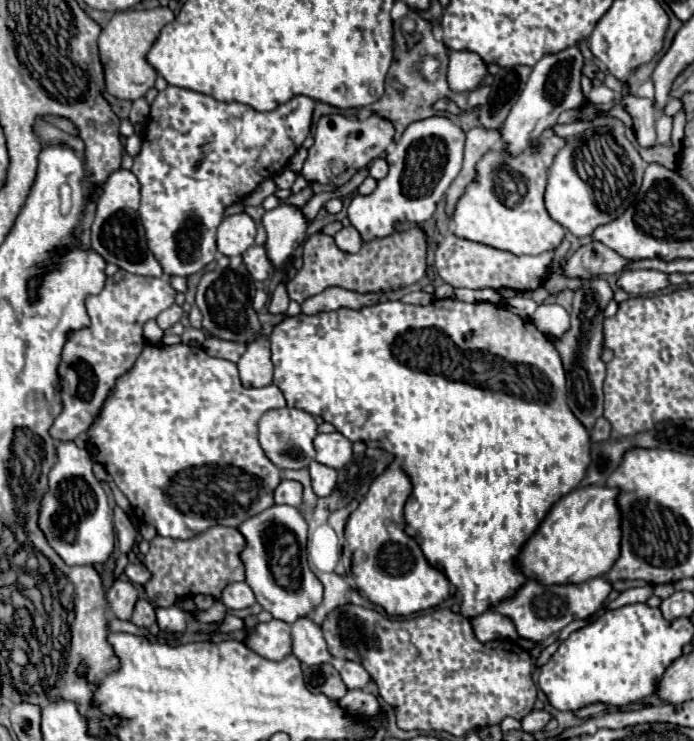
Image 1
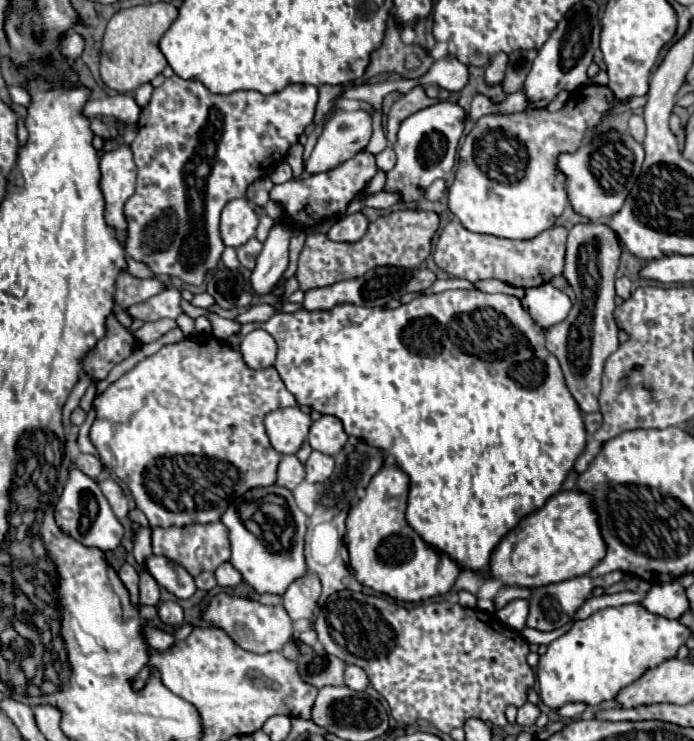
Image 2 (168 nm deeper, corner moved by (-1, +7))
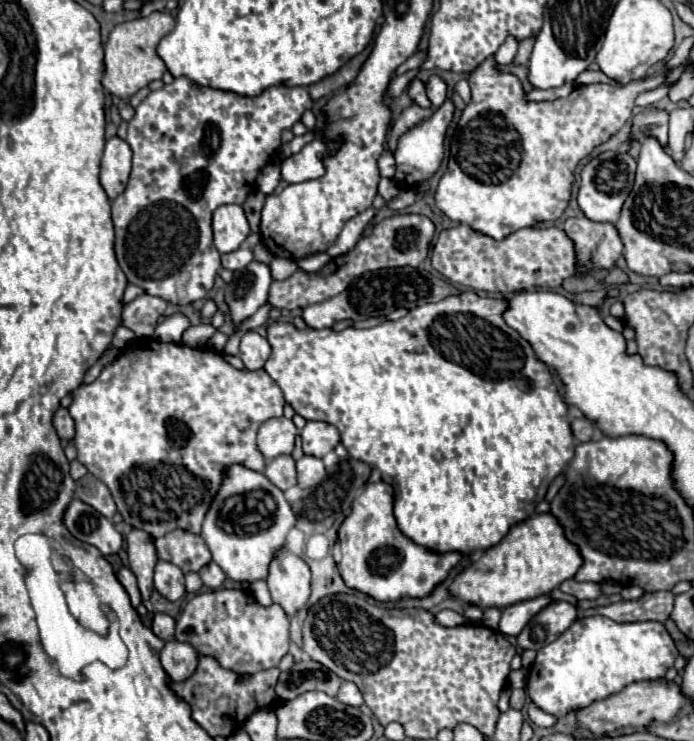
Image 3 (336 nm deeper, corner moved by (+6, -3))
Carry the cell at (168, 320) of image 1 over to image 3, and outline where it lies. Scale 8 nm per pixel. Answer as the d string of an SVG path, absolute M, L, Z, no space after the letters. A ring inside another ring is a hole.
M143 294L127 304L121 312L121 324L137 334L137 338L151 338L157 320L163 316L167 302L157 296Z

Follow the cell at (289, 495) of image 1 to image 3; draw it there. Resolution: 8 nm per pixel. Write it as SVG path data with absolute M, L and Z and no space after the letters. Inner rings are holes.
M291 456L273 458L265 472L263 472L279 490L287 490L297 484L297 472L295 472L295 460Z

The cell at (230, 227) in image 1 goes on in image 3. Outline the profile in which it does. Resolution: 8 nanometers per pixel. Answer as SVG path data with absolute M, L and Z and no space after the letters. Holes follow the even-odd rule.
M225 204L213 212L213 238L215 248L221 254L237 250L247 240L249 234L251 234L249 222L241 206Z

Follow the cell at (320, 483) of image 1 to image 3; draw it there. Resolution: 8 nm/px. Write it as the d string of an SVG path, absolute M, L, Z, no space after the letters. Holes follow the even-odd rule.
M303 456L297 460L297 484L301 488L311 488L317 486L325 476L325 466L319 458L313 456Z

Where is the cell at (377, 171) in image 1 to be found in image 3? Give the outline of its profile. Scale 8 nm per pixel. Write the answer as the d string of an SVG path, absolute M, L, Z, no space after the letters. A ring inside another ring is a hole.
M385 152L381 158L379 158L379 172L381 176L385 178L391 178L395 174L395 158L391 152Z

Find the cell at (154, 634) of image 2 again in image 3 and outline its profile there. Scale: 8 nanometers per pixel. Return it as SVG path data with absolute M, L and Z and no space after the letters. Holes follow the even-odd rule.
M177 640L167 642L161 650L161 666L171 680L185 680L197 666L197 650L191 644L183 644Z

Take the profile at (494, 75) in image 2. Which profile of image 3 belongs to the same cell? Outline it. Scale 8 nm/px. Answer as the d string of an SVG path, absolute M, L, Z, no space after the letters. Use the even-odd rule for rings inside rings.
M507 38L505 46L501 46L501 50L497 50L497 54L495 54L497 66L511 64L513 58L515 58L515 54L517 54L517 40L515 38Z

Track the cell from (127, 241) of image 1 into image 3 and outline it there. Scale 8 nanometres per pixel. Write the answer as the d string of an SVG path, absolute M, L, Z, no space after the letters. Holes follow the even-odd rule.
M111 138L105 144L101 158L101 186L109 200L115 200L125 192L131 174L131 148L121 138Z

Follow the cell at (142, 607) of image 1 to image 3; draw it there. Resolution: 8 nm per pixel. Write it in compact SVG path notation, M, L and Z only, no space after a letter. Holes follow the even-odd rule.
M131 530L127 534L127 556L129 556L129 568L137 578L145 602L151 598L153 592L153 568L157 564L153 536L145 534L143 530Z

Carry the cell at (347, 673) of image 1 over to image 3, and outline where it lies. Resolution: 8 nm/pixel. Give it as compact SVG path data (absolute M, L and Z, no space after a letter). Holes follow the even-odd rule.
M343 682L341 684L337 700L343 702L343 704L349 704L349 706L361 706L363 704L363 696L353 682Z

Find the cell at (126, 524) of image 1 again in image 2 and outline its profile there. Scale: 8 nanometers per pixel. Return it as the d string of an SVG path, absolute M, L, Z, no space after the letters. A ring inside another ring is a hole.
M106 478L102 482L98 482L102 494L106 496L106 500L110 502L112 506L112 512L116 514L116 518L126 518L128 516L128 500L120 488L120 484L114 480L114 478Z

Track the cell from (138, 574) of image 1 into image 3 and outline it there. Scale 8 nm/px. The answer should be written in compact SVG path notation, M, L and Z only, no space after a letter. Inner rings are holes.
M163 560L157 562L157 566L155 566L155 590L171 602L183 598L183 594L185 594L183 572L177 566L173 566L171 562L163 562Z

